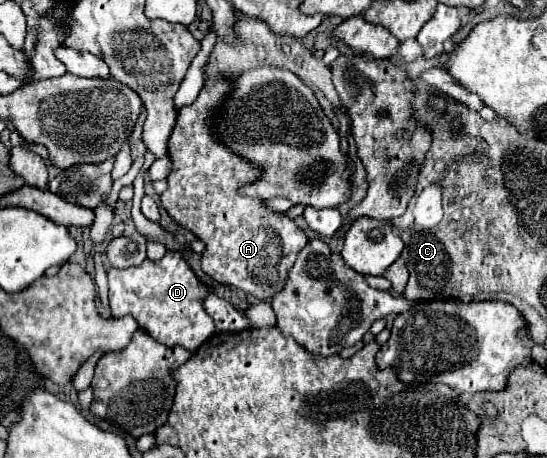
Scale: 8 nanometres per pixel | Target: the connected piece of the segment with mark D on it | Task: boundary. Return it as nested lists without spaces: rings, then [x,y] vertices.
[[[166,252],[158,262],[150,258],[140,266],[108,270],[112,318],[132,316],[142,330],[166,346],[184,346],[196,352],[214,334],[214,320],[204,310],[204,300],[214,294],[214,286],[202,282],[182,252]]]

